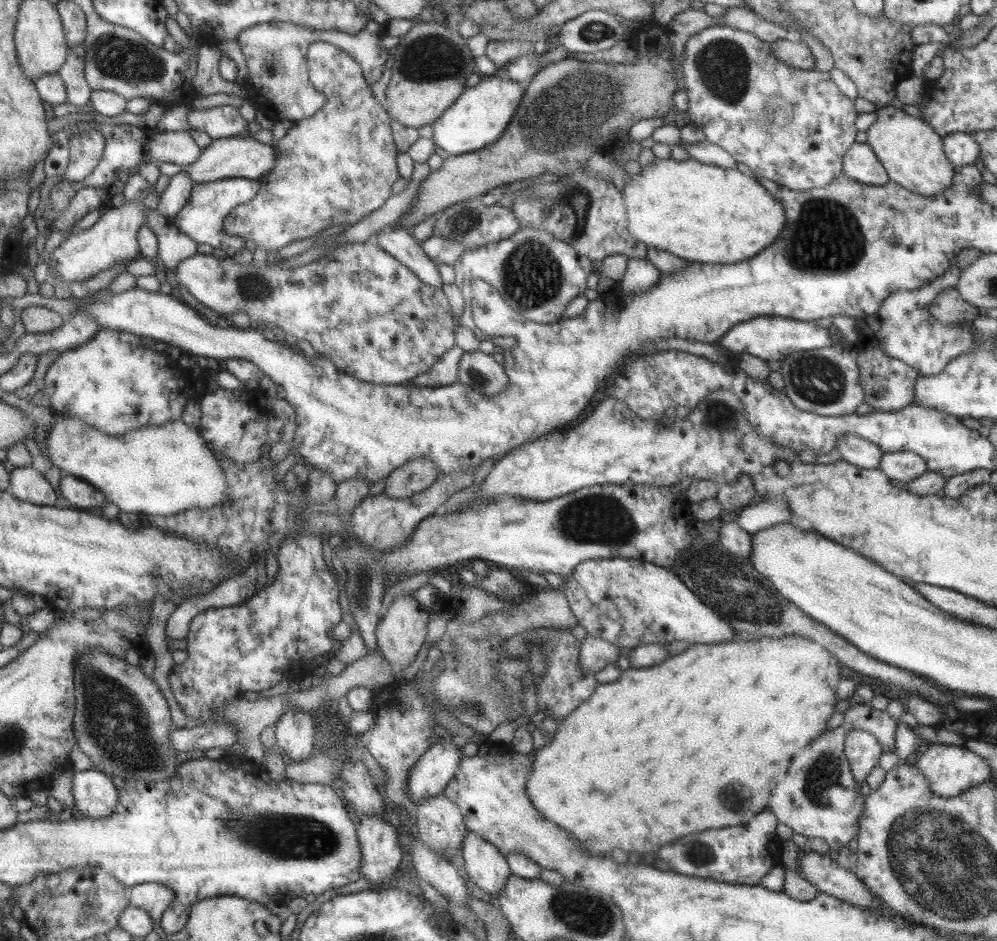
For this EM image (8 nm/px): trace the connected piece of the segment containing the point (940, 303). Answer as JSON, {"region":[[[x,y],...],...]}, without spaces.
{"region":[[[956,288],[942,291],[929,310],[946,324],[972,323],[979,314],[979,309],[965,302]]]}

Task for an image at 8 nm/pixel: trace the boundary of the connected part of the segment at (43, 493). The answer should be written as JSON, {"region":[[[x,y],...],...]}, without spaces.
{"region":[[[29,466],[10,467],[7,490],[18,500],[39,506],[55,506],[56,492],[44,474]]]}

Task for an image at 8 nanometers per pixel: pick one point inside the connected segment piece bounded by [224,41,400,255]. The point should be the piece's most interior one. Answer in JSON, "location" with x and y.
{"location":[337,166]}

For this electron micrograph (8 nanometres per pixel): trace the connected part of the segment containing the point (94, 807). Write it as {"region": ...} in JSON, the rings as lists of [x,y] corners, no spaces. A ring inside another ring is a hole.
{"region":[[[99,769],[82,770],[74,774],[73,783],[75,808],[86,818],[109,817],[114,812],[118,790],[110,776]]]}

